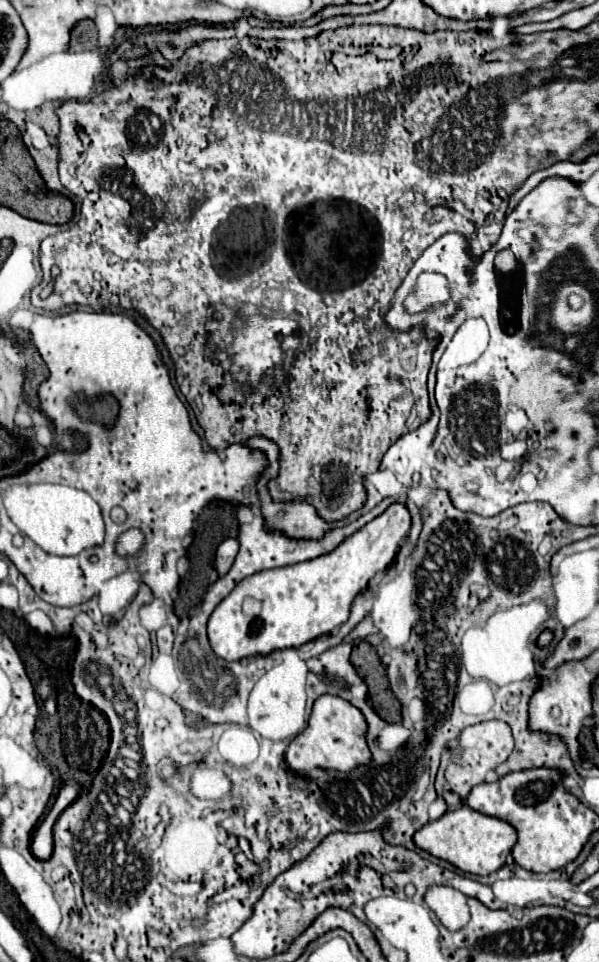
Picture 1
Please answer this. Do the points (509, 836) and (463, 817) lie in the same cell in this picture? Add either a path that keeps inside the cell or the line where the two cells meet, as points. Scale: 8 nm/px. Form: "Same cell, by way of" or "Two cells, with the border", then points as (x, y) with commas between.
Same cell, by way of (506, 832), (478, 829)

